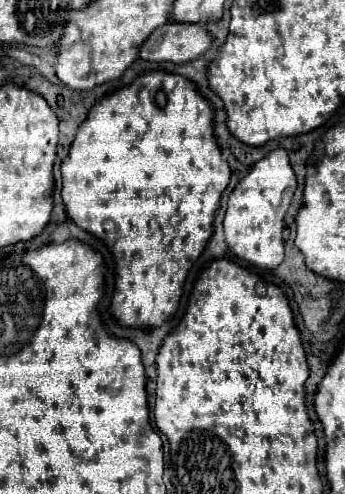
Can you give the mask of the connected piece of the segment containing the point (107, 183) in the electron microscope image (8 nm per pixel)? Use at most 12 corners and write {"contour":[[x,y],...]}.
{"contour":[[182,75],[106,95],[62,201],[116,261],[110,311],[160,327],[230,181]]}

